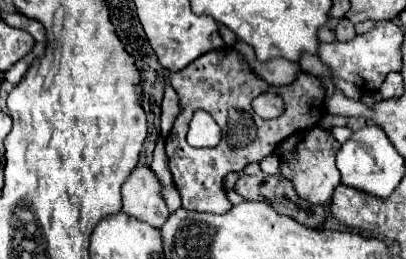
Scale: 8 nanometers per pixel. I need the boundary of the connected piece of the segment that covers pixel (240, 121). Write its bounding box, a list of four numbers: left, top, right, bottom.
[167,48,327,214]

